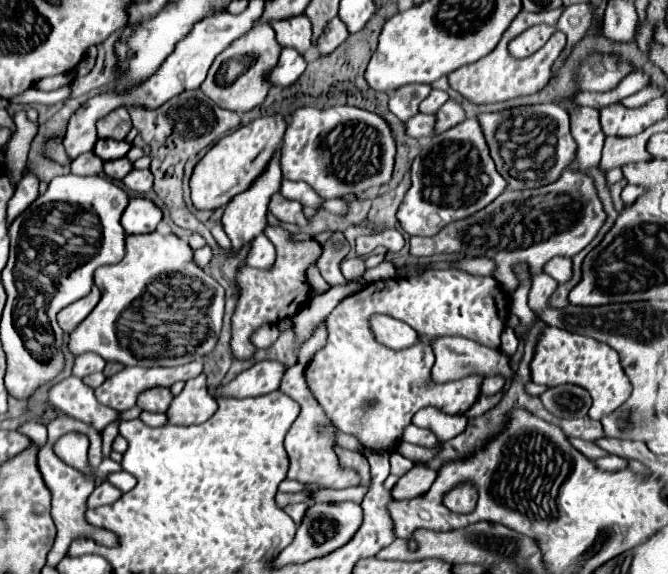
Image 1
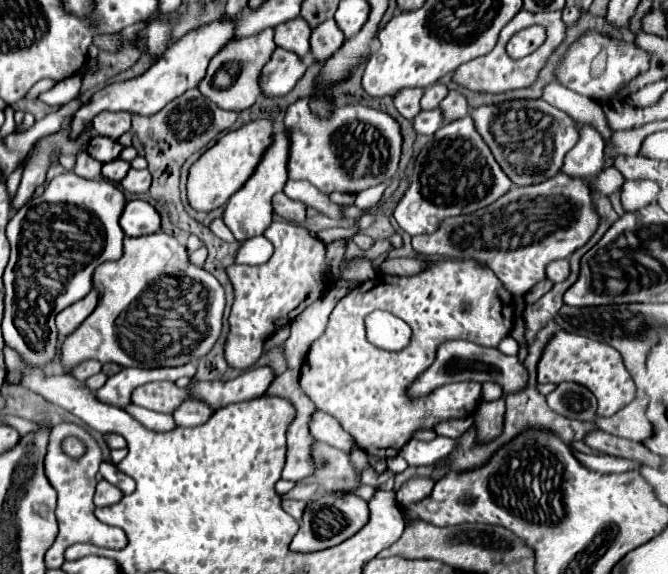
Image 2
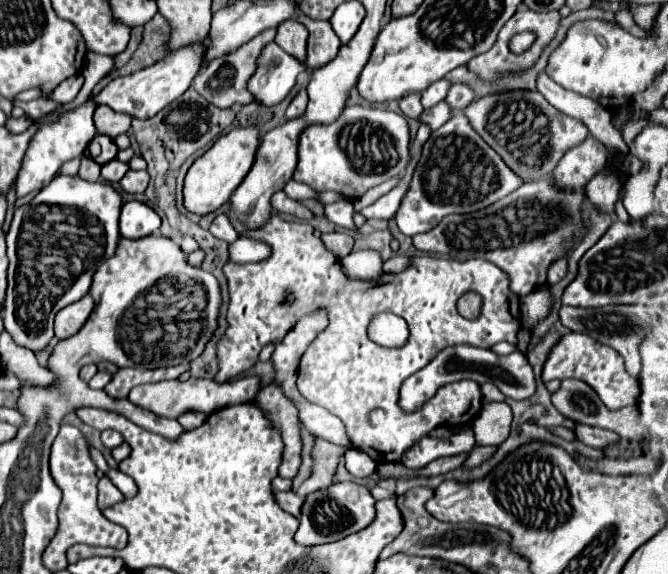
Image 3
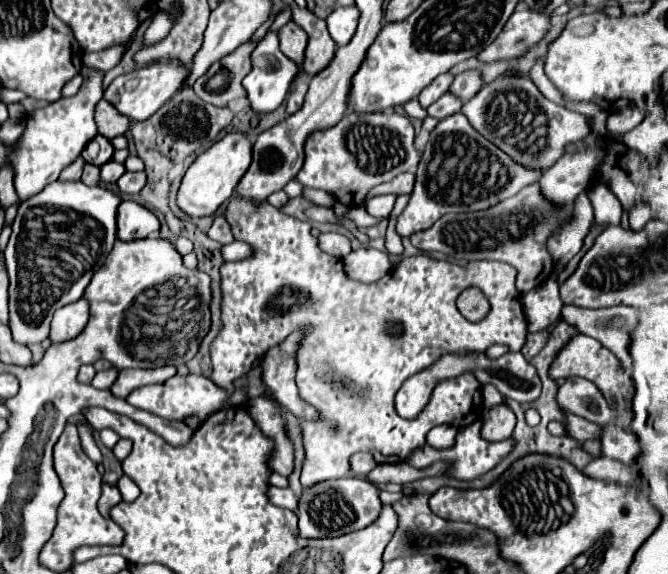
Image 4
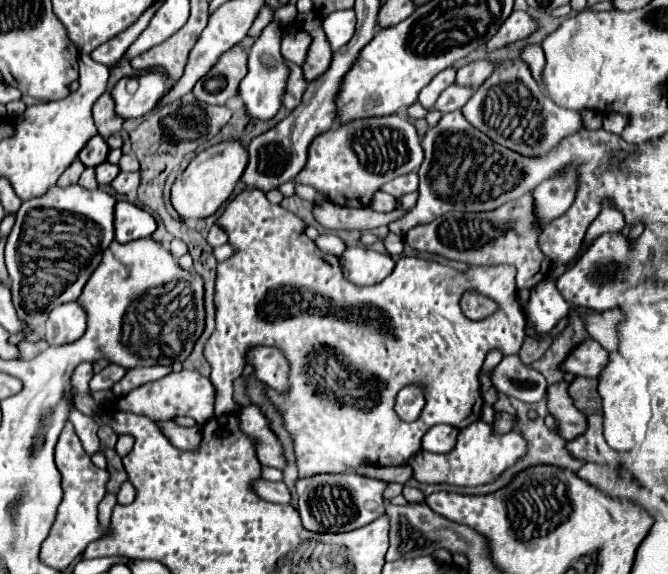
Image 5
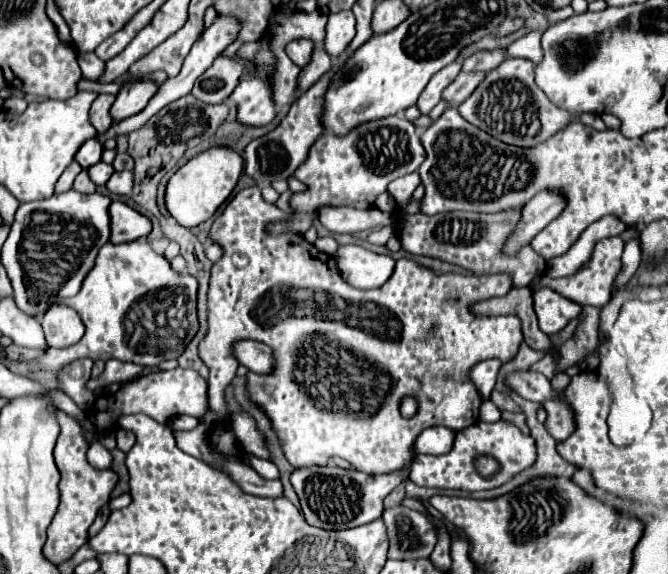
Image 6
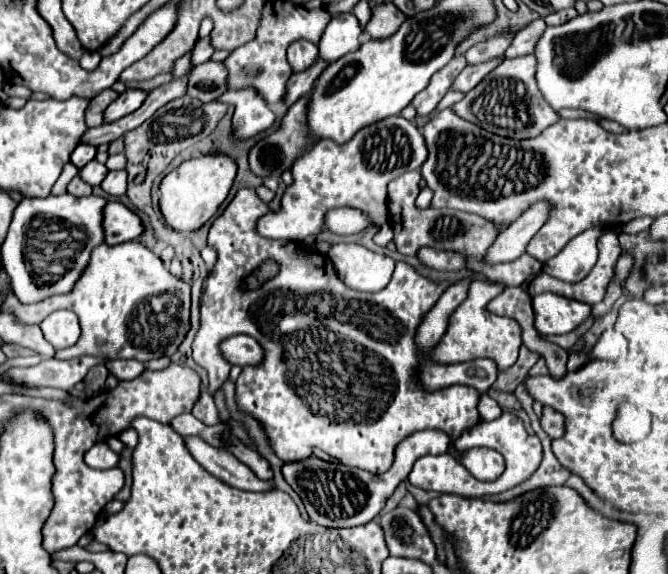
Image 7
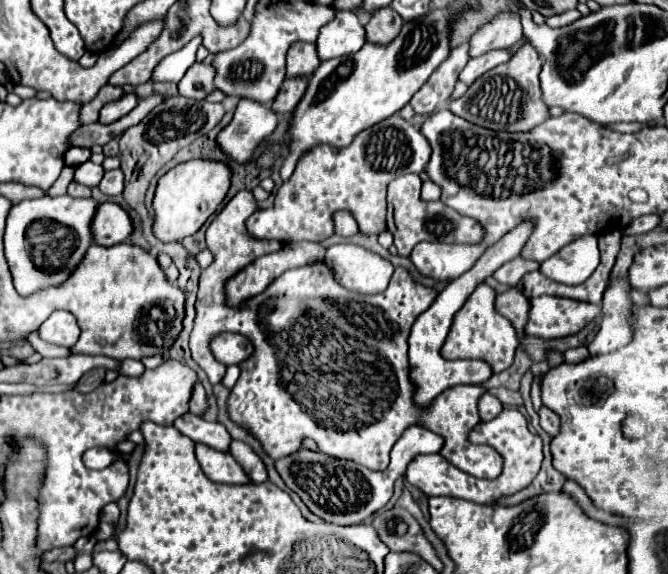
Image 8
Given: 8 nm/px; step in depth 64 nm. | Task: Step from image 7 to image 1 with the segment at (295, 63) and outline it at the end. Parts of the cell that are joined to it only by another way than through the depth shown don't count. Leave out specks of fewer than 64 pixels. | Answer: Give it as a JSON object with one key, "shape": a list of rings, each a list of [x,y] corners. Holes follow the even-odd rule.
{"shape":[[[304,14],[286,20],[272,20],[270,26],[274,28],[280,46],[290,46],[304,54],[312,44],[312,24]]]}

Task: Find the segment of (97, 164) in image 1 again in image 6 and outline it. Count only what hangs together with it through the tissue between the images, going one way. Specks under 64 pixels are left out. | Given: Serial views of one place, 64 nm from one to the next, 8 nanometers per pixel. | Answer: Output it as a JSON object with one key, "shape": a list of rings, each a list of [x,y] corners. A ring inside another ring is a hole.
{"shape":[[[82,170],[74,182],[74,190],[78,192],[86,192],[86,194],[92,194],[96,190],[96,184],[90,180],[88,176],[88,170]]]}

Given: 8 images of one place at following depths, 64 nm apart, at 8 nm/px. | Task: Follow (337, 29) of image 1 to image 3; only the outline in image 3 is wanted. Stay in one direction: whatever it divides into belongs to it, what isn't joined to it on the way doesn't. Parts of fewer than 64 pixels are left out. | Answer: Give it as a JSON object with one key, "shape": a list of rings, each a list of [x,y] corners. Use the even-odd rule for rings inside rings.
{"shape":[[[300,12],[296,16],[296,20],[302,20],[302,24],[306,24],[308,32],[310,32],[306,66],[308,68],[320,68],[326,62],[330,62],[342,46],[340,38],[332,30],[332,24],[324,22],[324,20],[310,20],[308,16],[302,16]]]}

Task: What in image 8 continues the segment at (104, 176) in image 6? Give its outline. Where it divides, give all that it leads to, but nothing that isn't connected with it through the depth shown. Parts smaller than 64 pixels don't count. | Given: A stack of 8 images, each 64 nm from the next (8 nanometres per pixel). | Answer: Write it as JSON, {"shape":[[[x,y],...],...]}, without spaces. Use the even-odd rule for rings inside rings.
{"shape":[[[90,160],[86,164],[82,164],[82,166],[78,166],[76,172],[74,172],[74,180],[84,184],[84,186],[90,186],[90,188],[98,186],[102,176],[104,176],[104,168],[100,164],[90,162]]]}

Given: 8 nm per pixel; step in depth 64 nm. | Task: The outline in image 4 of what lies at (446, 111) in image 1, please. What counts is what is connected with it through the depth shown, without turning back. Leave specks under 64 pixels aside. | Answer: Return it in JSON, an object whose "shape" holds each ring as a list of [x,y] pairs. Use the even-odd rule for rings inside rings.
{"shape":[[[464,72],[464,74],[458,74],[450,86],[450,92],[454,96],[458,96],[462,102],[468,102],[482,86],[482,80],[480,80],[480,74],[478,72]]]}

